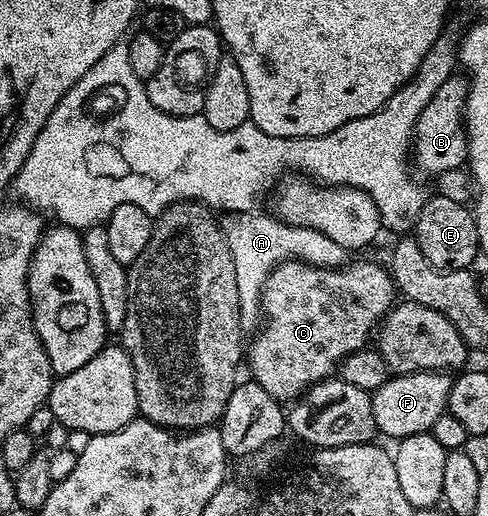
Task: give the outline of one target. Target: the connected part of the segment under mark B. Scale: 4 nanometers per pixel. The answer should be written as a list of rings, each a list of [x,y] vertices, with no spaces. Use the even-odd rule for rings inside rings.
[[[453,74],[445,78],[445,83],[437,89],[437,94],[433,94],[433,98],[429,98],[425,105],[425,110],[421,110],[421,118],[417,118],[411,142],[413,168],[420,177],[443,176],[446,172],[467,164],[467,86],[468,81],[462,75]]]

